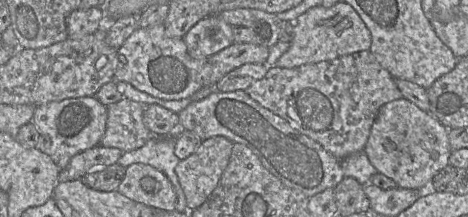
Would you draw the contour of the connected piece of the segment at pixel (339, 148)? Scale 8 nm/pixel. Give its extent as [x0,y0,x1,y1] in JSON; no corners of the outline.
[245,50,403,161]

